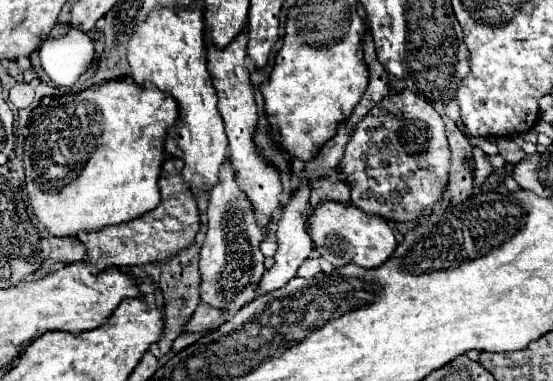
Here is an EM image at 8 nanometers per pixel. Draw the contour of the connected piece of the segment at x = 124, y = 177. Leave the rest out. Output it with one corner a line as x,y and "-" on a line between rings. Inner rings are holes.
107,81
103,85
93,85
93,87
89,87
85,91
79,91
79,93
51,97
49,101
35,99
35,107
33,107
29,123
27,123
29,131
27,131
27,137
25,137
25,143
23,143
23,169
25,169
25,187
27,187
29,205
33,209
33,215
37,217
37,221
53,237
79,237
83,233
101,231
101,229
111,227
111,225
127,223
131,219
141,217
147,211
155,209
159,205
157,179
159,179
159,171
161,171
161,163
163,163
165,133
173,125
175,119
177,119
177,101
169,93
159,91
155,85
143,85
143,87
139,87
135,83
127,85
125,81

